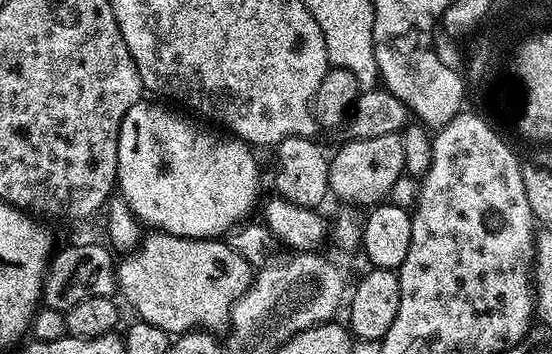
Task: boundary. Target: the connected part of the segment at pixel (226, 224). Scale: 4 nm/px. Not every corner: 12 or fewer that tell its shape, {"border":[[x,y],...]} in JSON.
{"border":[[141,101],[119,198],[141,224],[227,236],[261,202],[244,140]]}

